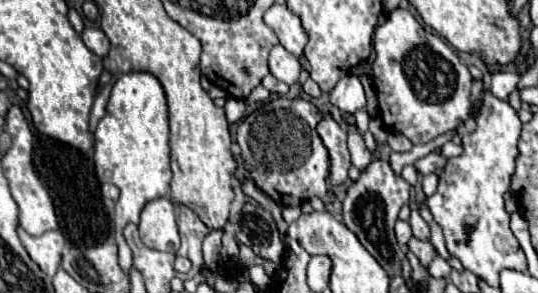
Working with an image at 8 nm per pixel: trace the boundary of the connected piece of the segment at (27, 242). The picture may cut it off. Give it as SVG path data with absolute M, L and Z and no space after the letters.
M17 227L19 239L23 243L23 247L27 249L29 257L49 275L53 277L59 263L61 263L61 251L65 245L65 237L61 231L47 231L39 237L33 237L29 233L25 233L25 229Z

